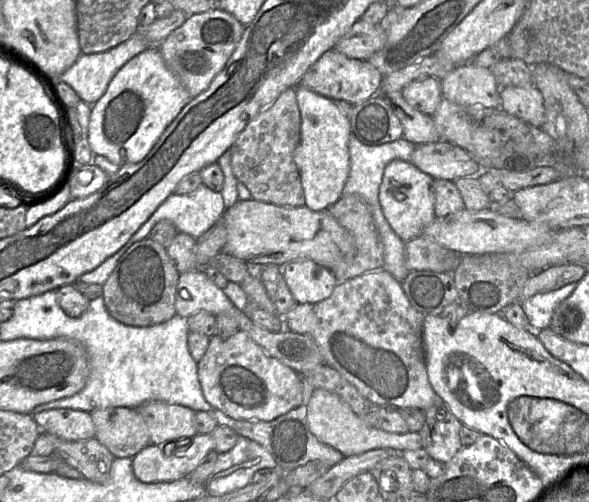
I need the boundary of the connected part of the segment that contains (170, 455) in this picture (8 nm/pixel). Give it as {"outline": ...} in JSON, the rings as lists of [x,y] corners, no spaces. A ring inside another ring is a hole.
{"outline":[[[197,433],[191,438],[182,438],[165,444],[149,444],[132,458],[133,473],[143,483],[188,478],[202,459],[213,450],[215,450],[215,443],[211,434]]]}

